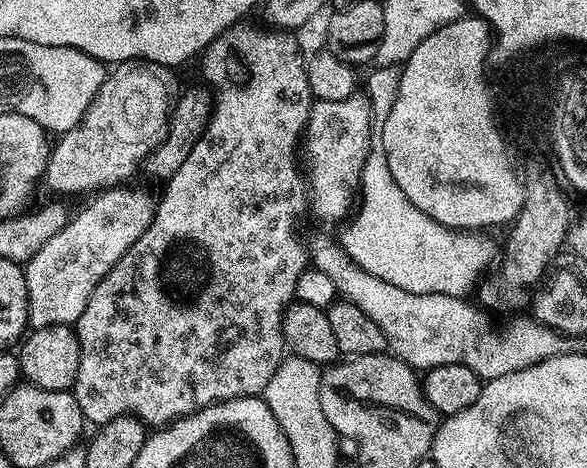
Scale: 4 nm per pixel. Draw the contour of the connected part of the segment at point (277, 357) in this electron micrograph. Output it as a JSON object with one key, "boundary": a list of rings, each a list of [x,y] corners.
{"boundary":[[[249,20],[237,22],[223,31],[206,50],[201,51],[201,74],[206,78],[202,79],[215,91],[207,128],[195,148],[191,148],[191,156],[187,156],[186,162],[179,167],[179,172],[175,172],[164,183],[165,195],[156,203],[153,219],[143,236],[139,236],[137,243],[107,272],[95,292],[91,292],[87,308],[83,308],[83,316],[79,316],[75,324],[81,355],[79,376],[71,392],[77,398],[86,423],[100,424],[115,420],[115,416],[120,414],[134,414],[146,427],[160,428],[185,414],[194,414],[212,402],[261,396],[267,382],[286,357],[281,316],[285,313],[286,306],[294,301],[296,281],[307,267],[307,248],[297,239],[297,226],[293,223],[300,216],[301,209],[305,210],[307,206],[307,189],[299,169],[299,141],[315,99],[307,84],[307,58],[304,53],[301,55],[301,46],[296,38],[298,35],[284,28],[262,26],[252,26]]]}

